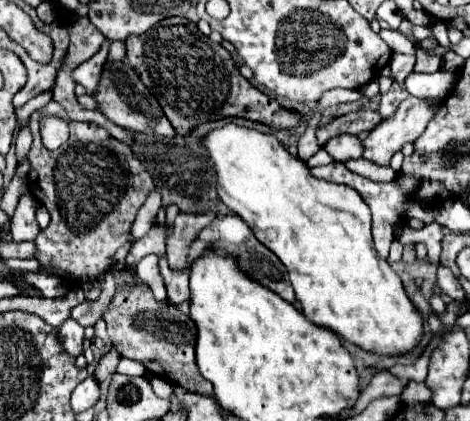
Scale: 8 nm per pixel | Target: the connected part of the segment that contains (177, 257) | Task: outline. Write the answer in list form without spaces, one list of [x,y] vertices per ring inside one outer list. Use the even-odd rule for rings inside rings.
[[[178,213],[178,217],[174,219],[172,235],[166,239],[166,255],[168,255],[168,263],[172,269],[184,267],[190,243],[194,241],[194,237],[198,237],[200,229],[210,225],[214,217],[216,217],[214,213],[202,213],[202,215]]]

